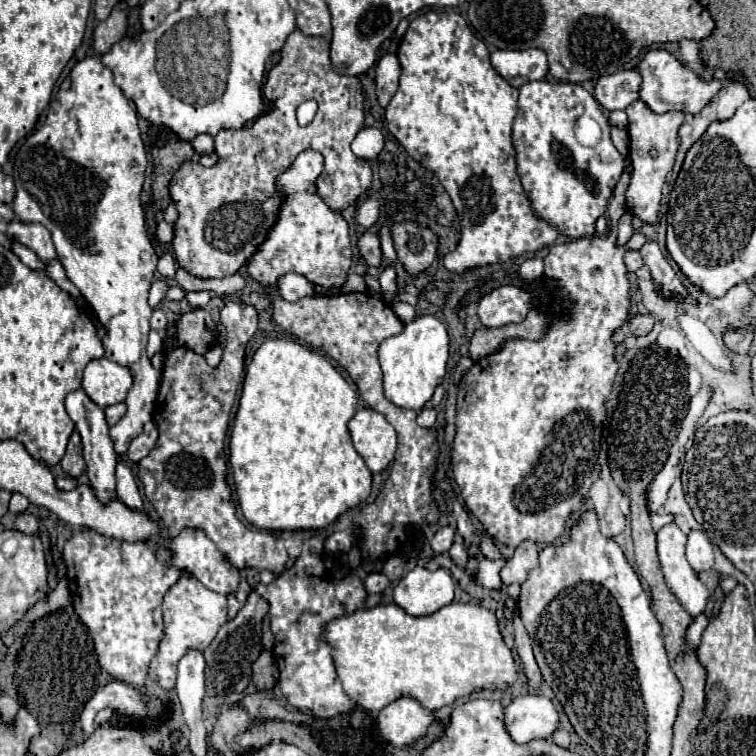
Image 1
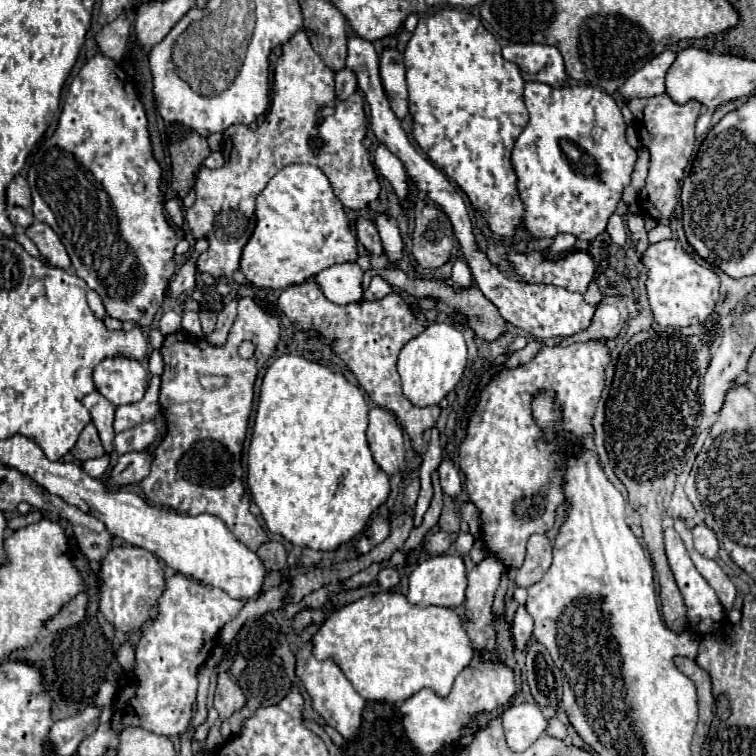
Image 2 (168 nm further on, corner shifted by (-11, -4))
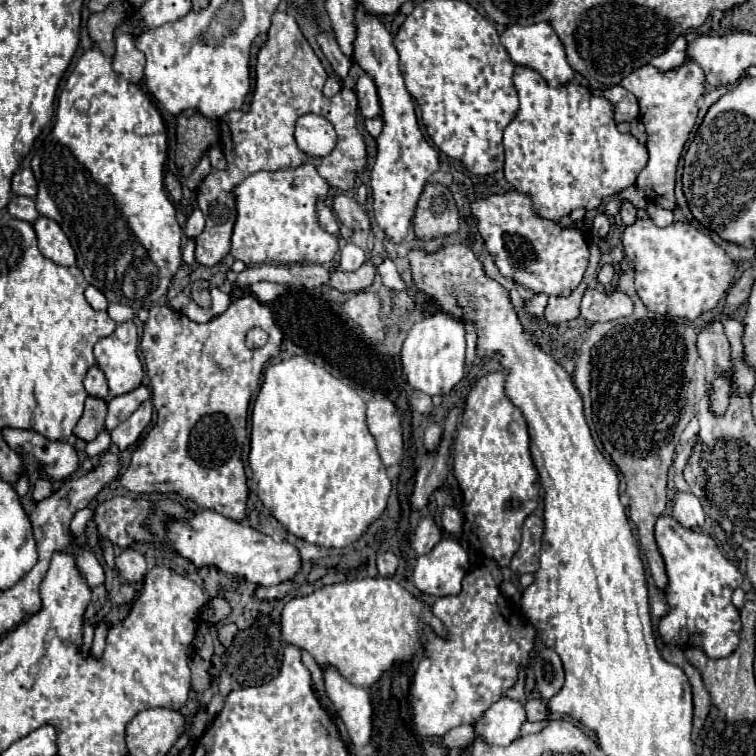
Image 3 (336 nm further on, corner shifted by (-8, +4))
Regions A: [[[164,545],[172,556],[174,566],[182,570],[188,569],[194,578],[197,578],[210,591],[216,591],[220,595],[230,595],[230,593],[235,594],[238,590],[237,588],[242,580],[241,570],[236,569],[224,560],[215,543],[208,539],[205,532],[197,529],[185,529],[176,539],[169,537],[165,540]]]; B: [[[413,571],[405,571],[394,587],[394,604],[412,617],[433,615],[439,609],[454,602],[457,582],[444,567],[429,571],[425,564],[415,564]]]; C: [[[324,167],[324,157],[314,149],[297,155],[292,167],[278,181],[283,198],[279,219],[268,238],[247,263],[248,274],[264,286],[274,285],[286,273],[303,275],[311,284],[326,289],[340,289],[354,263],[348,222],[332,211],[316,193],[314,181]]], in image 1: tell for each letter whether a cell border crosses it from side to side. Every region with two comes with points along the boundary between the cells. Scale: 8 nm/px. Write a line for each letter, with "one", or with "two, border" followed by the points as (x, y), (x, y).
A: one
B: one
C: one

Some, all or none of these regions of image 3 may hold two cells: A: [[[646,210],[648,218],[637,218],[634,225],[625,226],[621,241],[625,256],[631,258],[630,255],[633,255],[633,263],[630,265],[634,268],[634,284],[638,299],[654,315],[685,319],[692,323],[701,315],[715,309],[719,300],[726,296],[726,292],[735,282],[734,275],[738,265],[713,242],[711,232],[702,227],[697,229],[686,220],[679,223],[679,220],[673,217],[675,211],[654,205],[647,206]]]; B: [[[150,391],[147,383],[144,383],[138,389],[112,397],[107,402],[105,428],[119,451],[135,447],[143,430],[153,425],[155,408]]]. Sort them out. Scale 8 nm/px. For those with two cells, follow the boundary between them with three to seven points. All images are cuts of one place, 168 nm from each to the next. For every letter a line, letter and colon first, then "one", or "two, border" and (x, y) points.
A: two, border (647, 218), (650, 218), (658, 226), (662, 227), (672, 223), (675, 219)
B: two, border (150, 400), (145, 400), (109, 431)

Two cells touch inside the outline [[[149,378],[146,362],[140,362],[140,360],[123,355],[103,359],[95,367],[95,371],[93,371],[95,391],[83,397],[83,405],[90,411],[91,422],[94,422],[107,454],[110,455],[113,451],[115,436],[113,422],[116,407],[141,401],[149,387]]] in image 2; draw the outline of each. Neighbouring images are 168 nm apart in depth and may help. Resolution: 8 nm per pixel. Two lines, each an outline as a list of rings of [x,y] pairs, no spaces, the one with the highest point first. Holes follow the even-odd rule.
[[[123,355],[103,359],[93,371],[95,390],[116,407],[141,401],[149,378],[146,362]]]
[[[92,391],[83,397],[83,405],[88,408],[91,415],[91,422],[94,422],[102,446],[107,454],[111,454],[113,451],[113,439],[114,439],[114,416],[116,406],[112,405],[100,391]]]

